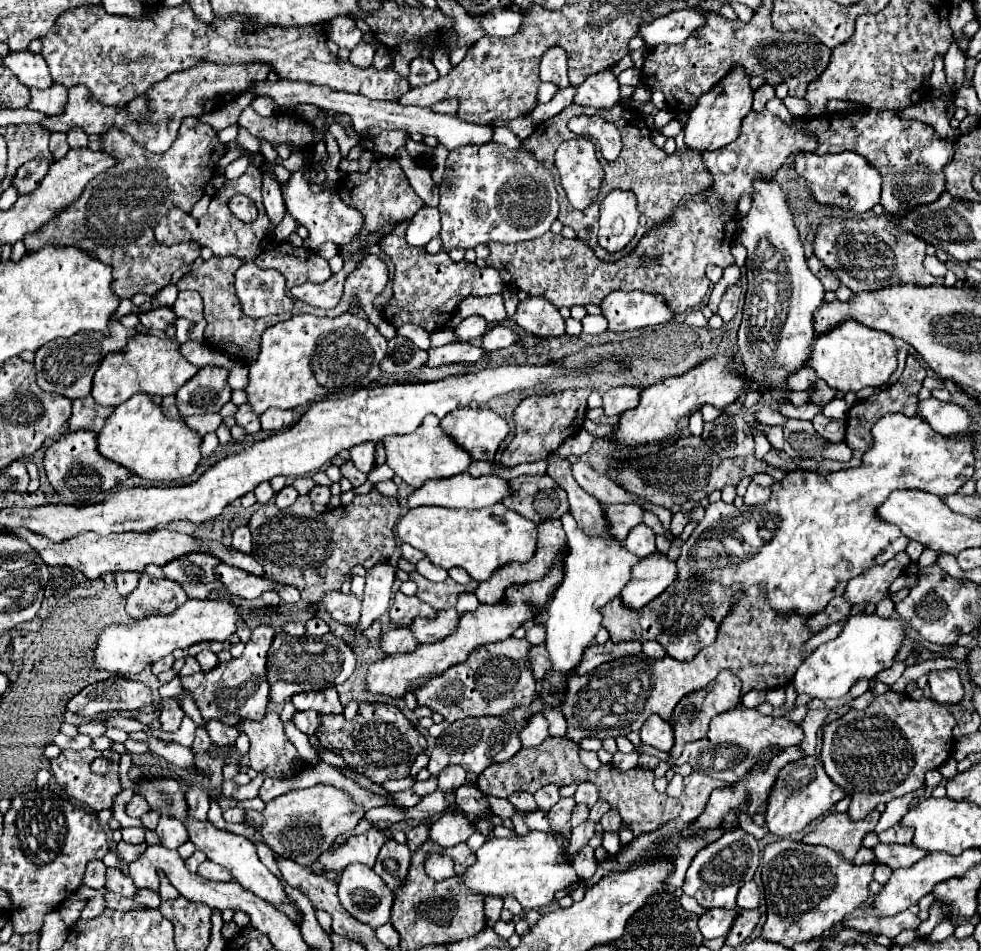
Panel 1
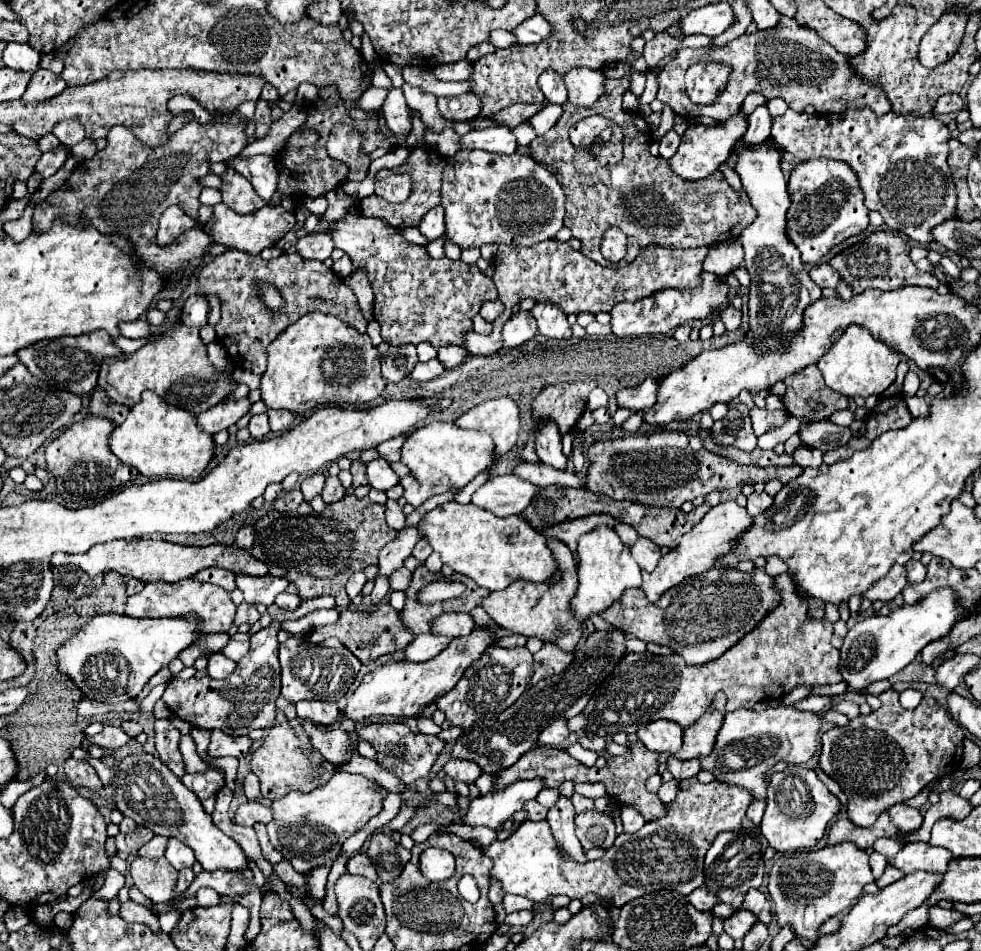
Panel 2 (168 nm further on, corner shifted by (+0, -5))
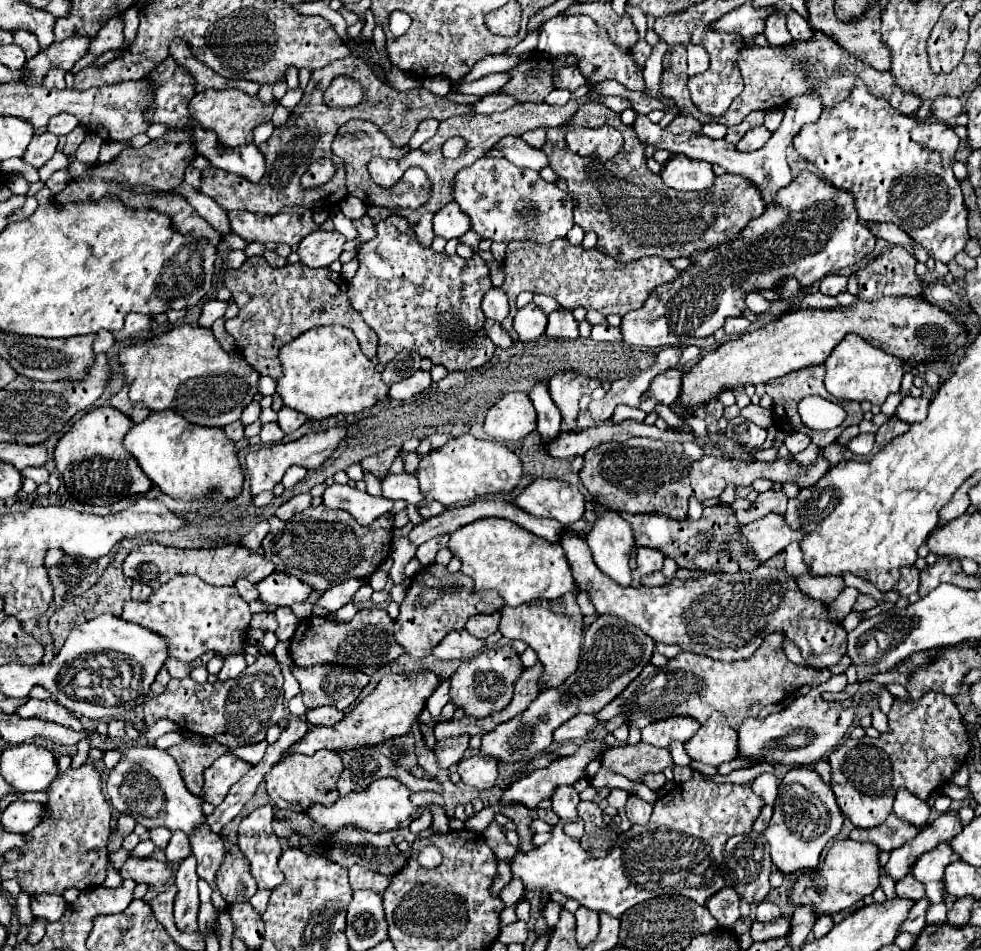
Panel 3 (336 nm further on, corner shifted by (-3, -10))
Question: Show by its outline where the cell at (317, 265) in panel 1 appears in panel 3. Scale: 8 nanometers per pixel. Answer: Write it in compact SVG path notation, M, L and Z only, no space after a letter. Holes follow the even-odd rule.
M252 256L238 270L226 270L224 286L232 292L232 300L240 310L236 318L226 320L226 332L234 336L236 348L244 360L262 376L280 378L282 372L278 350L286 342L298 338L302 332L326 324L350 328L360 340L364 354L368 358L376 356L376 332L372 332L372 328L364 324L360 312L352 308L346 294L348 282L332 274L330 268L308 268L302 262L286 264L284 268L272 268L264 256Z

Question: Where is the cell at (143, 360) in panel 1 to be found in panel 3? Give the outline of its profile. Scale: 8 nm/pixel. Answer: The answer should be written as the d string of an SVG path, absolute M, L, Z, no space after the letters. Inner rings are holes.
M184 324L162 334L160 344L148 340L146 344L124 348L118 354L118 362L132 402L150 410L178 410L188 422L200 426L224 428L236 422L242 408L258 394L260 374L238 352L224 352L212 330L202 326Z

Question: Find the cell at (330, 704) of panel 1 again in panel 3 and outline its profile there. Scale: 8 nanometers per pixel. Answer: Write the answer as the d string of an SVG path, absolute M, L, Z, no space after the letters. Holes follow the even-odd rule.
M322 706L322 708L312 708L306 712L306 722L316 726L334 726L336 722L340 722L344 718L344 712L338 710L338 708L332 708L332 706Z

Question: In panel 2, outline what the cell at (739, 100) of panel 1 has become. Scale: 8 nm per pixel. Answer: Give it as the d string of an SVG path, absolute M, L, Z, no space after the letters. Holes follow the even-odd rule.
M743 113L733 115L733 119L727 119L719 127L705 127L705 125L689 127L681 137L681 145L679 145L677 153L669 159L673 173L679 175L681 179L687 179L687 181L707 179L709 175L713 175L719 169L719 165L723 161L729 159L731 149L741 139L741 135L745 133L745 127L747 127L747 119Z

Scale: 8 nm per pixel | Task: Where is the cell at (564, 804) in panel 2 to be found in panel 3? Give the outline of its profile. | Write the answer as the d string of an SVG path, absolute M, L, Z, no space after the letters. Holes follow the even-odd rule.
M560 786L552 796L552 810L558 814L560 820L576 822L578 820L578 812L576 812L578 802L580 802L578 792L572 786Z

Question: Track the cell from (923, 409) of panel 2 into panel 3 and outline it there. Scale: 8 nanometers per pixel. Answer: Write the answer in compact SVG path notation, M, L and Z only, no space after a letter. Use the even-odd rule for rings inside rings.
M906 396L898 410L896 410L896 416L908 424L916 424L916 422L922 422L928 414L928 400L926 398L912 398L912 396Z

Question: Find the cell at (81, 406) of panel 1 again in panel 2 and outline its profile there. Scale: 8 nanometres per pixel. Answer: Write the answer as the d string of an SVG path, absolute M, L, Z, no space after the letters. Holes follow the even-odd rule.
M95 389L95 391L93 391L93 399L91 399L91 407L89 407L89 415L107 417L107 419L111 419L113 423L121 425L121 423L125 421L127 413L129 413L129 407L111 401L103 389Z

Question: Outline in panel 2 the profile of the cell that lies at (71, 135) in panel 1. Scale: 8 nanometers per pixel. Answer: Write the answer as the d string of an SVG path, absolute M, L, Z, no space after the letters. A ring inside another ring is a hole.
M61 121L53 127L53 135L65 145L65 147L73 147L79 141L85 139L85 131L81 127L81 123L75 121Z

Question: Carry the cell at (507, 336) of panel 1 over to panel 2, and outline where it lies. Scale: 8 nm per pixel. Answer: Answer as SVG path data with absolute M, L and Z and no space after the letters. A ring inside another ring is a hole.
M517 311L503 325L505 347L517 347L537 335L537 323L529 311Z

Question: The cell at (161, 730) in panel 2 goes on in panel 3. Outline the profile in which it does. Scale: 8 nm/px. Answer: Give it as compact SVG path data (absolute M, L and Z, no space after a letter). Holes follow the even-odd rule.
M184 740L184 742L168 748L168 754L178 762L186 788L192 794L200 796L204 768L208 768L216 758L226 754L226 750L222 750L222 744L216 744L216 742L210 742L210 746L206 746L206 744L198 746L194 742Z

